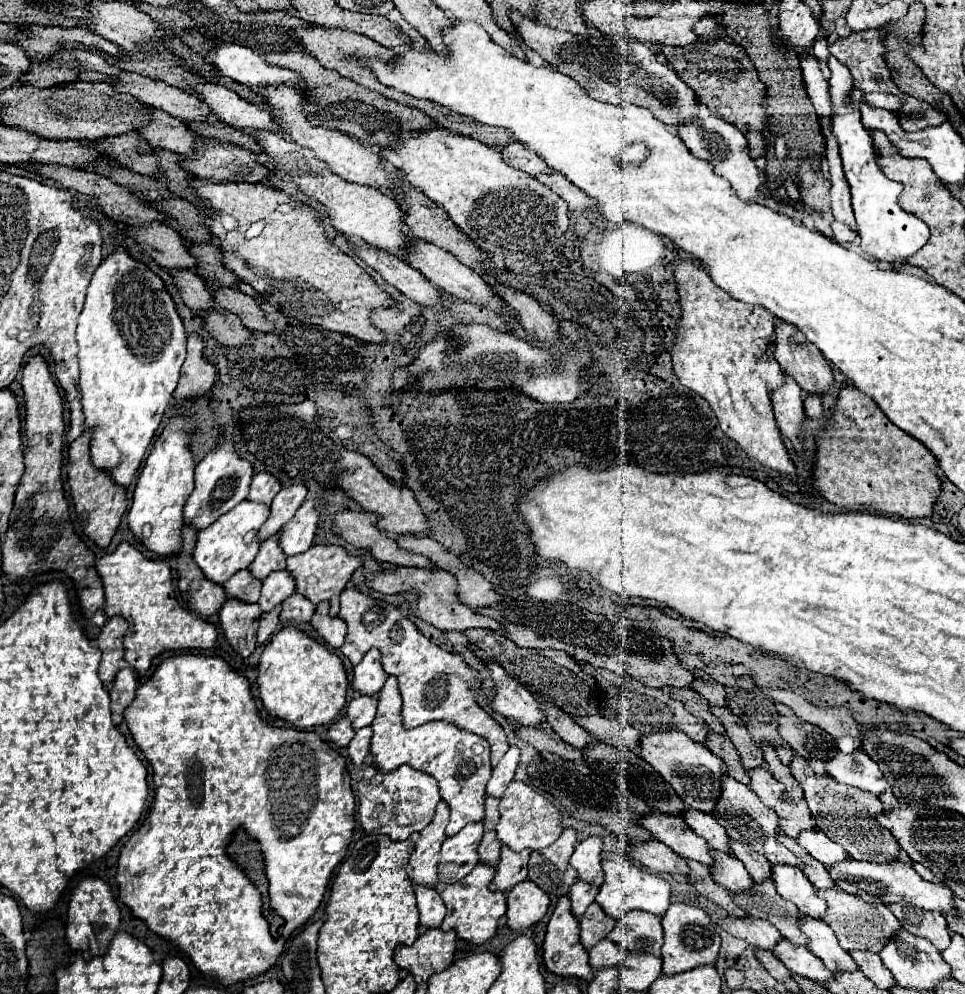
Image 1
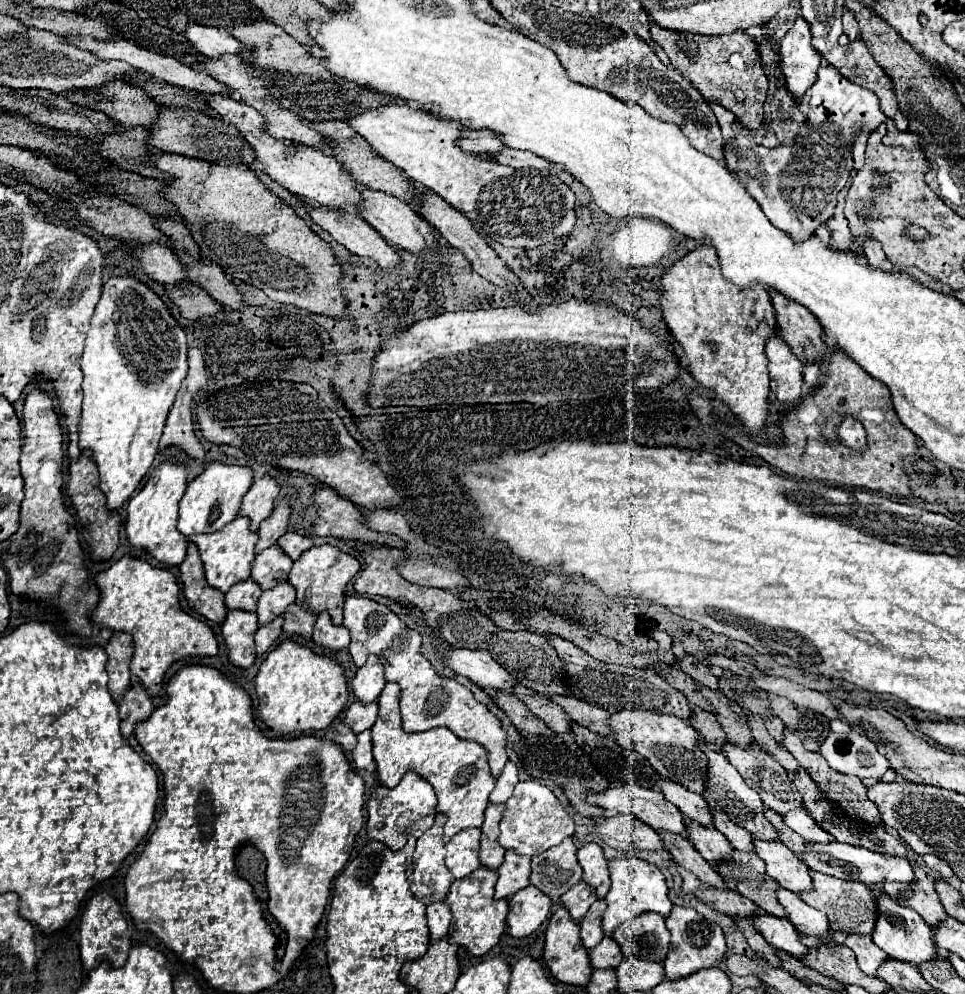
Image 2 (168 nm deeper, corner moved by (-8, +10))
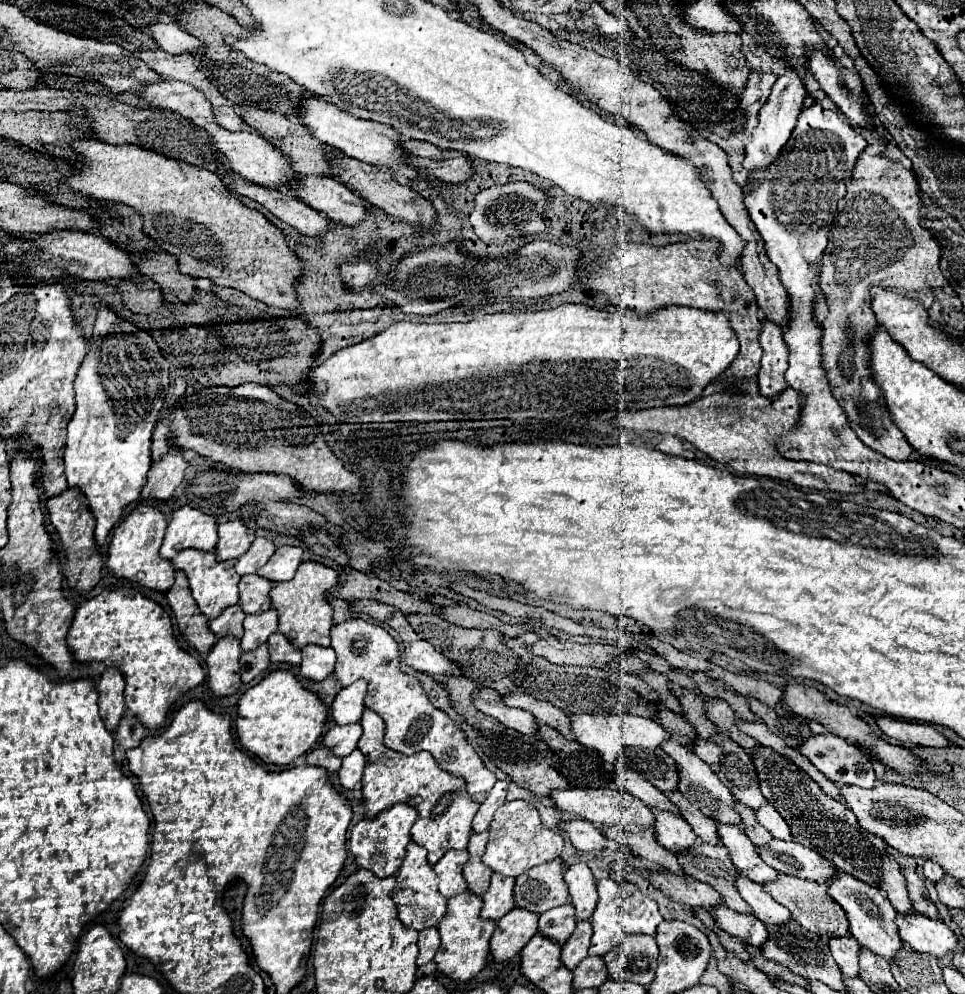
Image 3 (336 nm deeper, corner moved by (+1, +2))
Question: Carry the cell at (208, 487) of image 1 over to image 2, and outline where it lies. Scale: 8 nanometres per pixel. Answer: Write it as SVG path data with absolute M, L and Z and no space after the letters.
M223 462L207 464L207 468L195 480L189 482L187 492L179 502L177 530L185 536L221 530L239 514L239 504L247 494L247 490L251 488L251 484L253 484L253 470L249 466L223 464Z

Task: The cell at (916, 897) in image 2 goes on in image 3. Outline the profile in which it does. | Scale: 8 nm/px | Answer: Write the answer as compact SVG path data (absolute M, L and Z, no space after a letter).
M756 746L750 752L750 758L754 760L762 794L776 808L776 812L786 820L798 844L814 848L820 856L826 856L826 860L834 862L834 866L852 874L854 878L882 888L888 894L888 900L892 902L896 912L900 914L912 912L912 904L906 892L906 882L900 872L900 866L888 854L888 846L882 838L860 828L856 816L842 802L822 792L822 788L814 780L810 780L806 772L802 772L796 764L792 764L782 754L766 746Z

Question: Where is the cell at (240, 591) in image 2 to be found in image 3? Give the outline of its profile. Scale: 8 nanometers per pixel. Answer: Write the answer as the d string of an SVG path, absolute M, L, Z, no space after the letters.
M238 604L230 606L216 620L210 622L210 630L216 634L216 638L220 638L220 636L240 638L242 636L242 622L244 622L244 618L246 618L246 614L242 612L242 608Z

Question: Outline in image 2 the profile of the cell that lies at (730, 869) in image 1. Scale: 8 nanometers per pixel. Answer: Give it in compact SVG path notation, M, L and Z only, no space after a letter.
M687 820L687 830L689 830L689 840L693 842L693 846L699 850L699 854L713 866L719 864L723 860L727 860L733 852L733 846L729 844L729 840L717 832L715 828L703 828L697 822Z

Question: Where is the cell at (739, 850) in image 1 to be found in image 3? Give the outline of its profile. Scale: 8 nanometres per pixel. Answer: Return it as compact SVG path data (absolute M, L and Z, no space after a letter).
M674 790L674 792L664 792L668 796L670 802L674 802L674 806L678 808L680 816L690 824L690 828L694 830L694 834L698 838L702 838L702 842L708 844L718 844L718 832L716 832L716 820L704 816L698 808L694 808L694 804L686 802L686 798Z

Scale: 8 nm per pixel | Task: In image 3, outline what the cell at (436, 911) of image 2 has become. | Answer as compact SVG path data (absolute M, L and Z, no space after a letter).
M428 928L428 930L420 932L418 934L418 948L420 948L420 954L416 958L416 964L424 966L424 964L428 964L434 958L434 954L440 948L440 934L438 934L438 930L436 928Z

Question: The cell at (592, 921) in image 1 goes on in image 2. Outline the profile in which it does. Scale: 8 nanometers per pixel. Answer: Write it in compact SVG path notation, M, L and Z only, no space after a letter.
M595 900L595 902L591 904L589 912L587 912L587 914L583 916L583 920L579 922L579 924L581 924L583 946L589 948L589 950L591 950L593 946L597 946L597 944L603 940L603 936L605 936L603 926L601 926L601 916L603 916L605 908L607 908L605 900Z

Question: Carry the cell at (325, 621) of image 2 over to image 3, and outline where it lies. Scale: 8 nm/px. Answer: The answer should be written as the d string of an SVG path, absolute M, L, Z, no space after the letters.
M306 646L302 648L302 666L300 674L312 682L322 682L334 672L336 654L332 648L322 646Z

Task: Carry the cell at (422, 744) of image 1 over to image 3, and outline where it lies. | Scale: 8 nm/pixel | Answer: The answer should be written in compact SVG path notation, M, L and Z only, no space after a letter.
M364 710L360 720L364 732L358 740L358 750L366 758L362 776L362 802L366 806L366 818L376 818L388 806L408 804L418 810L414 828L410 830L412 842L428 850L428 862L434 866L448 850L464 850L472 834L472 818L476 816L478 804L470 800L466 782L438 768L430 752L418 752L412 756L392 752L384 746L384 720L376 712Z

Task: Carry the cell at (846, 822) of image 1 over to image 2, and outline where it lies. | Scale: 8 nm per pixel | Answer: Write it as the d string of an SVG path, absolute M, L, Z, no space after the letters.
M785 732L783 736L783 746L795 756L795 760L807 770L807 774L815 780L815 784L819 784L819 790L837 806L841 808L843 812L847 812L847 816L855 816L855 820L861 820L865 824L875 824L877 826L883 826L883 820L879 816L879 810L875 808L875 804L867 798L867 786L857 778L857 776L847 776L847 774L841 774L841 772L835 772L833 768L829 768L827 760L823 760L823 756L819 752L809 752L803 748L801 740L793 734L793 732Z

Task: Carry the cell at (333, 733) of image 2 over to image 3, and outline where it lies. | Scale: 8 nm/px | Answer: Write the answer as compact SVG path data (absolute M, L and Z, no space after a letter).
M316 746L314 750L310 750L310 752L306 754L306 764L310 764L310 766L320 766L320 768L324 768L324 770L328 770L328 772L332 774L332 772L338 772L338 770L340 770L342 760L340 760L338 756L334 756L328 748Z

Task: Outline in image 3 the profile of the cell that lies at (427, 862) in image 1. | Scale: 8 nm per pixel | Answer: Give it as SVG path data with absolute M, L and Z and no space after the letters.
M410 842L406 846L406 858L396 874L396 886L392 892L392 900L398 908L398 918L406 928L412 928L416 932L434 928L446 914L446 898L438 892L438 876L434 868L426 862L426 848Z

